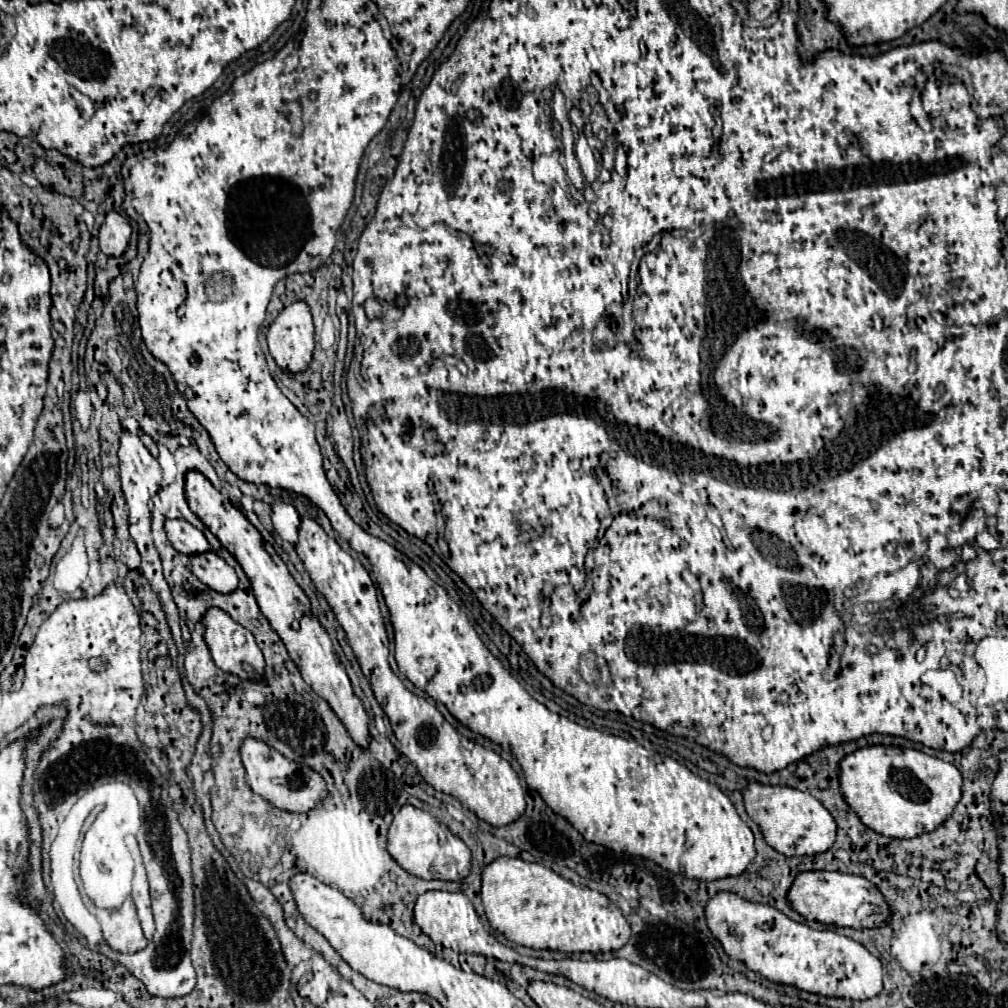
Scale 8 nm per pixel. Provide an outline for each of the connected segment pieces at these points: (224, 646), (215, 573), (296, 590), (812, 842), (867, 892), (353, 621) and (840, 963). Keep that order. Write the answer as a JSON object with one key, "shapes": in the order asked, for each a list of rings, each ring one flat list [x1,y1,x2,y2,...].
{"shapes":[[[218,607,206,609,202,617,202,625,204,625,204,641,210,649,210,655,222,671,234,673,240,679,260,679,264,675,264,657,254,641,254,635,248,629,244,629,240,623,236,623,226,611]],[[204,551,204,553,190,555,188,559,190,559,190,565,192,565,194,577,198,581,202,581,204,585,208,585,210,589,220,591,220,593,228,593,228,591,234,591,238,587,236,573,216,553]],[[188,471,184,475,184,495,186,495,188,507,192,509,192,513,218,537,218,541,234,555,234,559,244,569,246,577,252,583,252,591,254,591,254,597,260,605,262,615,270,621,272,629,284,641,292,661,298,665,298,669,302,673,302,679,322,699,328,701,328,705,340,717,340,721,344,723,344,727,348,729,352,739,356,743,360,743,360,747,366,747,368,745,368,715,362,707,362,701,354,695,350,679,332,649,332,641,330,641,328,633,324,631,320,621,312,615,310,601,304,595,304,591,298,587,294,577,290,575,286,563,272,549,272,545,268,545,262,539,258,529,246,519,246,515,240,509,234,509,234,507,226,509,224,507,220,491,216,491,212,487,212,483,200,471]],[[750,781,744,791,744,807,746,813,758,823,766,843,774,847,782,855,816,855,828,851,836,841,836,823,828,809,816,801,810,793,792,787,780,785,764,785,758,781]],[[804,871,796,875,792,887,788,889,788,903,804,919,836,927,882,927,890,917,890,907,884,903,884,897,876,885,860,875,848,875,840,871]],[[304,517,300,521,300,529,298,529,298,541,296,541,296,553,302,559,304,567,308,569,310,579,314,581,316,589,326,597,328,605,332,607,338,623,342,625,342,629,346,631,348,643,360,663,360,669,364,673,364,677,370,681,372,691,376,695,376,701,380,703,380,707,384,709,386,717,390,719,392,731,400,743,400,751,418,767,420,775,424,777,424,781,428,785,432,785,436,791,448,793,452,797,456,797,466,809,470,809,472,813,478,815,478,819,486,821,488,825,494,827,504,827,514,823,526,809,526,801,524,801,524,789,520,785,520,779,516,775,516,771,510,767,510,763,506,759,502,759,498,753,462,737,436,709,434,703,426,701,424,697,414,695,412,691,408,691,402,681,394,675,394,671,388,665,388,635,382,623,382,615,380,615,380,607,378,607,378,599,376,599,376,587,368,575,368,571,364,569,364,565,360,561,354,561,338,543,336,539,328,537,326,531,310,517]],[[718,893,708,901,706,921,728,957,742,961,750,971,760,973,772,983,794,985,800,991,844,999,868,999,883,990,880,959,864,945,836,931,810,929,808,925,788,919,774,907,752,903,732,893]]]}

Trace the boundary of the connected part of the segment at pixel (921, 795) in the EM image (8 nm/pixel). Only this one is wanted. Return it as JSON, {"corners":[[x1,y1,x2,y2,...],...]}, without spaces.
{"corners":[[868,745,838,763,838,781,844,801,872,831,910,839,926,831,934,831,954,811,962,795,962,775,938,757,930,757,916,749]]}

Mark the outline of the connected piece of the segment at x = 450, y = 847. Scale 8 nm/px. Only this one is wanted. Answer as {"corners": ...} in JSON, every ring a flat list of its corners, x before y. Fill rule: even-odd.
{"corners":[[404,805,394,815,394,821,388,829,388,853,404,871,420,879,460,881,470,875,470,849,466,843,452,835,448,827,436,821,428,811,416,809,412,805]]}

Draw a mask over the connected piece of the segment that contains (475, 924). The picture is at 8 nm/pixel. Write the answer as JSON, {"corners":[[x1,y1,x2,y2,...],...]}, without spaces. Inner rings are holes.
{"corners":[[426,891,424,895,418,897,416,907,414,907,414,921,420,925,420,929,434,941,440,943,442,947,456,949,460,953,476,953,484,957,496,957,500,961,508,963,520,963,526,967,534,967,544,973,554,973,554,961,544,961,544,959,534,959,534,957,524,957,518,955,514,949,498,943,492,935,486,933,482,927,480,919,472,903,464,893,448,893,448,891]]}

